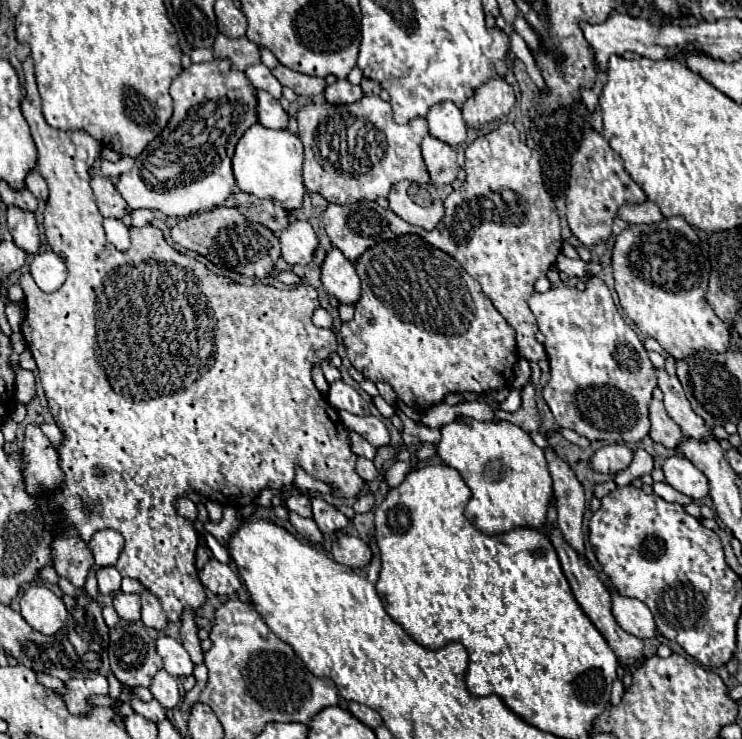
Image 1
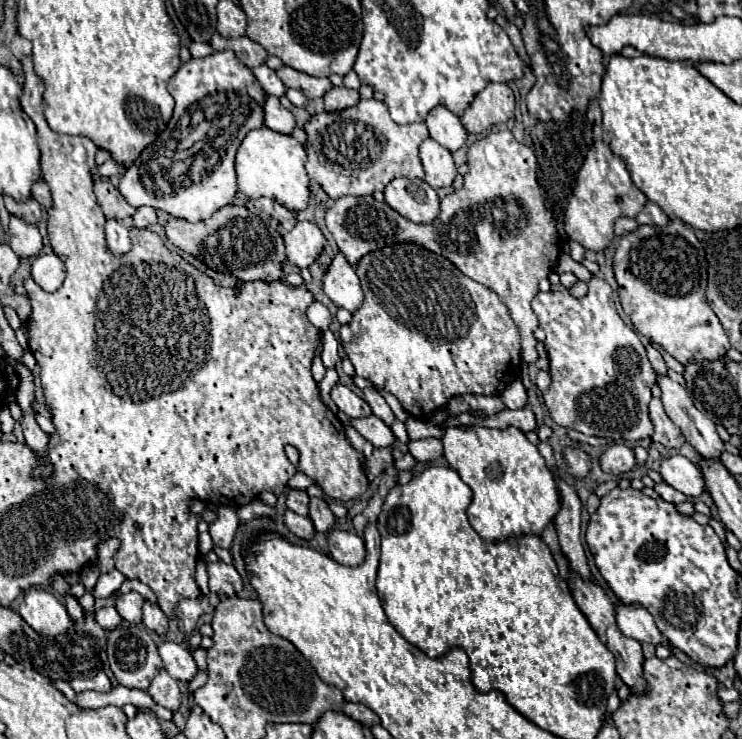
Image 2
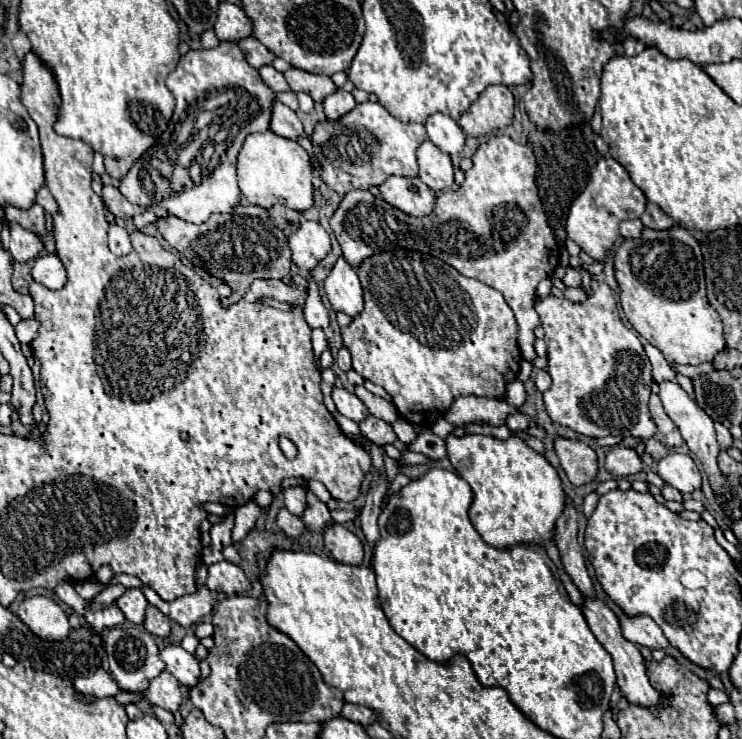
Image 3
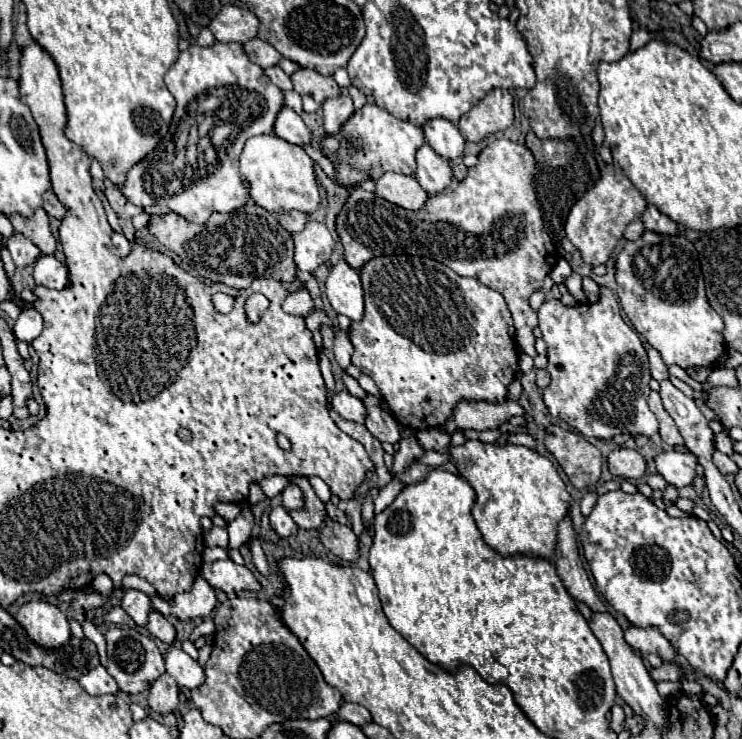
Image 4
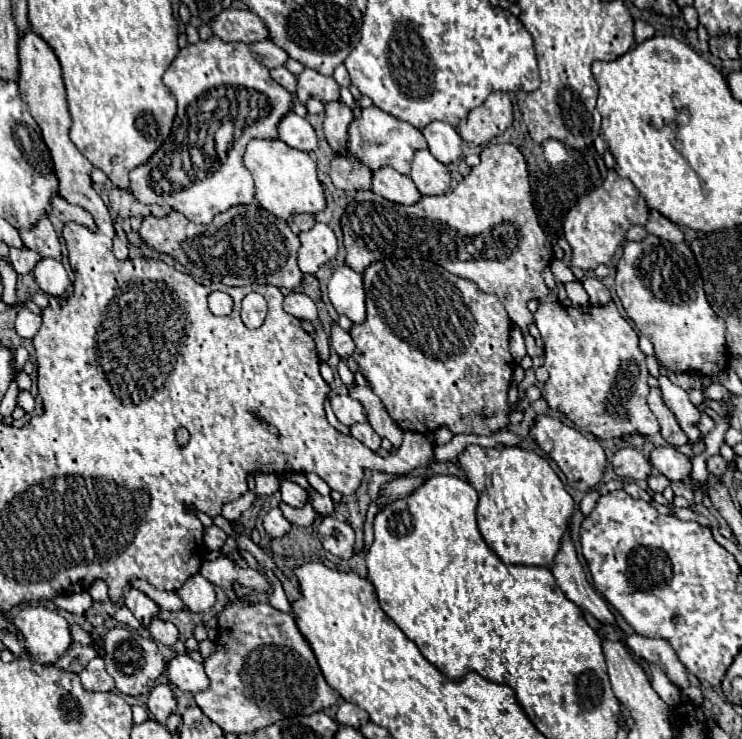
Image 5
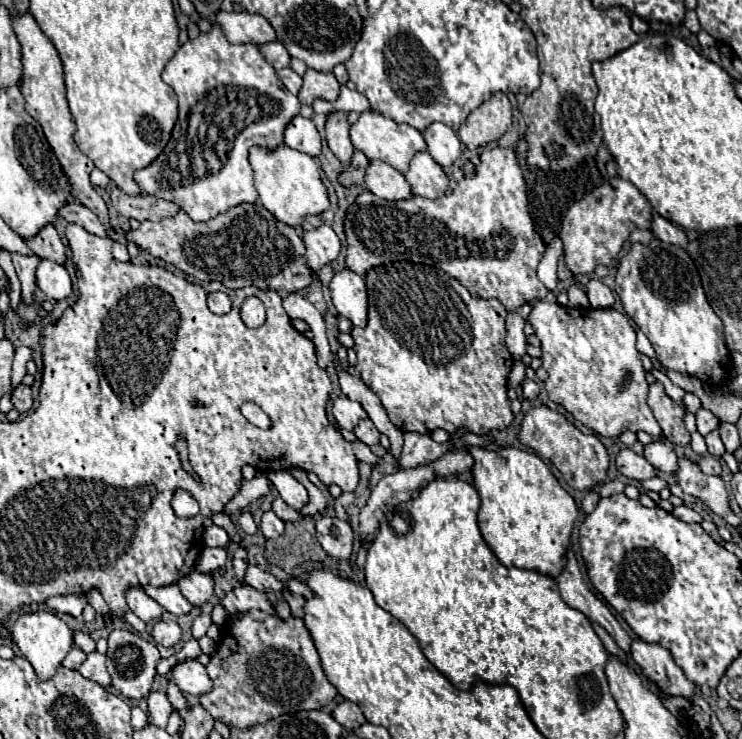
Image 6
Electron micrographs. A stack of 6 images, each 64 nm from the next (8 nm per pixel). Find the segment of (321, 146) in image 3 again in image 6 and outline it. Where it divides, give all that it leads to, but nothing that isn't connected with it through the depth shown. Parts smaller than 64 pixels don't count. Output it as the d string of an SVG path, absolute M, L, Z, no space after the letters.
M366 110L360 114L358 122L352 124L352 128L350 128L350 138L352 138L354 148L364 152L370 162L376 162L376 160L386 162L402 174L408 172L412 156L420 150L426 150L426 142L424 142L422 132L418 132L416 128L412 128L408 124L398 124L392 118L386 118L374 110Z

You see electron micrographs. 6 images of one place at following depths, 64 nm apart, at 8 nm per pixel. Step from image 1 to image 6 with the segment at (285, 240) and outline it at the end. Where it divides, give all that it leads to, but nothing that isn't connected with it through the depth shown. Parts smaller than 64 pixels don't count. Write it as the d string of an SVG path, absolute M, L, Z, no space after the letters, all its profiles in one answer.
M322 224L316 230L304 232L302 240L306 246L306 266L312 272L318 272L324 264L332 262L340 252L340 240L328 224Z

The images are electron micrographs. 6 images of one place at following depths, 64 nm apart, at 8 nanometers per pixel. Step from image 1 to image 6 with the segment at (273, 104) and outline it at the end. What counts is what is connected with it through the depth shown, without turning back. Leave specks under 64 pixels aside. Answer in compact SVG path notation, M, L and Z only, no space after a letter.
M294 116L286 128L284 128L284 144L300 150L308 156L318 156L320 154L320 138L318 130L312 124L312 120L306 120L302 116Z

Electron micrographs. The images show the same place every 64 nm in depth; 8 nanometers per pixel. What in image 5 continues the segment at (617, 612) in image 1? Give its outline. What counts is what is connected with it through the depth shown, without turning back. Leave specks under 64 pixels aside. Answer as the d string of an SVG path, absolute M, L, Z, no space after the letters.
M630 634L626 638L626 646L646 662L656 662L662 666L666 676L678 686L686 688L690 686L690 680L686 676L686 666L678 660L674 648L662 640L662 638L648 638L642 634Z

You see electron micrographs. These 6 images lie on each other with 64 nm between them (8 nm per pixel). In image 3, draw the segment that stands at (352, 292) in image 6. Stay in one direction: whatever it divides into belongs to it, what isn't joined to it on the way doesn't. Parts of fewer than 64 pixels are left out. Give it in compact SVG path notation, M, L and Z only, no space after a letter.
M340 256L324 280L326 296L334 310L355 318L364 308L363 289L352 266Z

